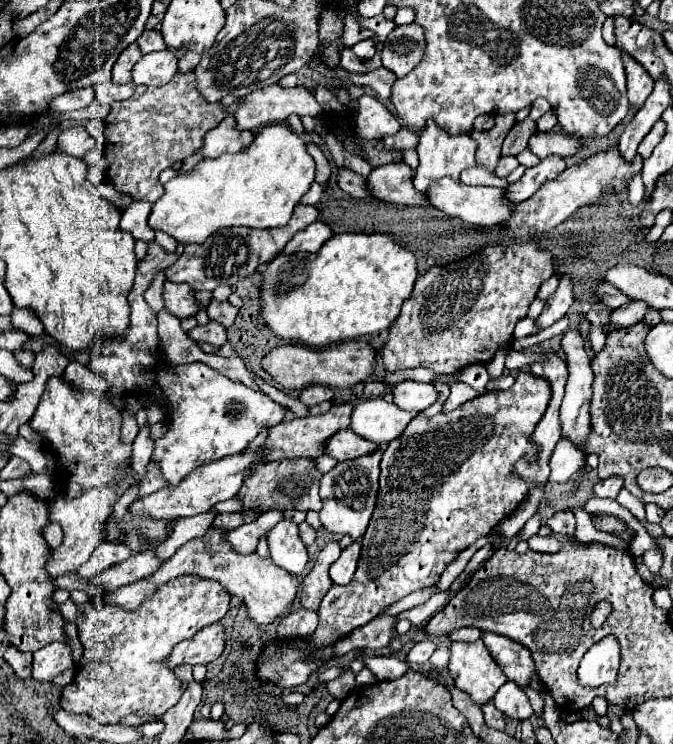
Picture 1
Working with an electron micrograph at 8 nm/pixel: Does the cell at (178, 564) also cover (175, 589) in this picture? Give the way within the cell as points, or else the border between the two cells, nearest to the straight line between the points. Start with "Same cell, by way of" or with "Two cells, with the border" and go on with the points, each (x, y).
Two cells, with the border (124, 607), (126, 610), (136, 610), (149, 597), (152, 597), (152, 594), (155, 594), (161, 585), (174, 578), (188, 574), (219, 582), (230, 594)

